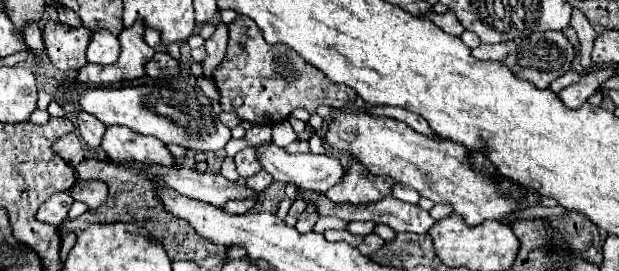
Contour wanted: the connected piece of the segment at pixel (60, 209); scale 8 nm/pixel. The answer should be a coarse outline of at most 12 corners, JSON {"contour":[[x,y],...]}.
{"contour":[[72,190],[56,192],[40,206],[40,222],[60,226],[72,202]]}

